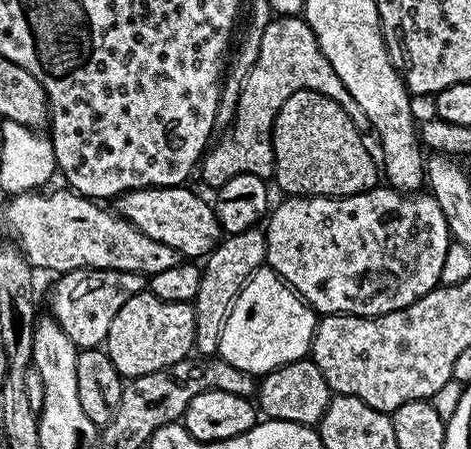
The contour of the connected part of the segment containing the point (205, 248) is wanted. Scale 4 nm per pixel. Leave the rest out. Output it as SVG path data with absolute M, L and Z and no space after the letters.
M181 185L179 187L143 187L142 189L138 189L137 191L126 191L123 195L119 196L115 200L114 207L115 210L120 214L123 219L128 220L128 222L133 223L137 229L139 229L142 233L146 233L146 237L154 237L154 241L162 241L162 245L170 245L170 249L174 249L177 253L180 254L181 257L187 257L189 260L196 261L201 257L206 257L212 250L215 249L217 243L220 242L222 238L222 232L220 229L220 222L218 221L218 217L216 216L215 206L211 202L208 203L204 199L199 199L198 196L195 195L194 192L191 191L191 186Z

